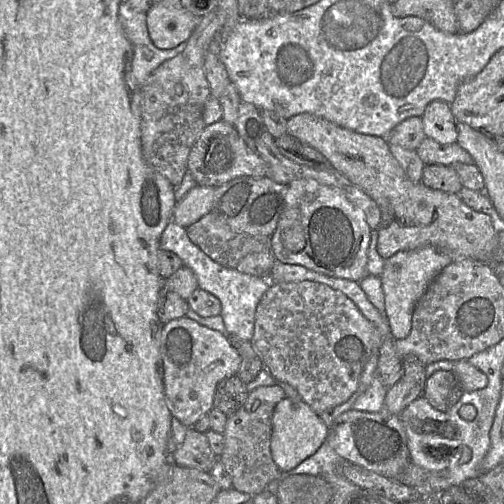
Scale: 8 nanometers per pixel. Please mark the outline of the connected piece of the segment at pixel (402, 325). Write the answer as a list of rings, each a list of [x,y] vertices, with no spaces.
[[[432,246],[400,251],[385,260],[383,272],[379,278],[382,284],[385,314],[389,324],[389,336],[391,338],[402,340],[409,335],[412,314],[416,304],[430,283],[452,262],[453,259],[450,255]]]

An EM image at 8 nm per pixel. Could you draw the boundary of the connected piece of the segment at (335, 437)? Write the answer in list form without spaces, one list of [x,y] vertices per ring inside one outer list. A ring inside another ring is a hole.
[[[400,379],[388,390],[382,411],[371,413],[350,409],[343,412],[329,430],[326,441],[345,460],[395,479],[411,461],[406,432],[399,414],[422,394],[423,390],[414,382]]]

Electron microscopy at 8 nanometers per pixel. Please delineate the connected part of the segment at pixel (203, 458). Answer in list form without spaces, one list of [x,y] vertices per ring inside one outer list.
[[[194,428],[188,429],[185,440],[170,453],[170,461],[174,464],[208,473],[217,460],[218,457],[212,452],[206,435]]]

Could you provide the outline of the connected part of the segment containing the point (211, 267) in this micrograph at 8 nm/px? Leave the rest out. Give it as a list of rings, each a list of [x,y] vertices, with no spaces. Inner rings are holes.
[[[172,221],[164,229],[159,242],[160,249],[172,252],[189,268],[197,279],[198,289],[215,296],[221,303],[220,316],[229,335],[251,341],[254,333],[255,312],[259,301],[271,286],[266,278],[240,273],[234,268],[226,268],[209,258],[189,239],[186,229]]]

